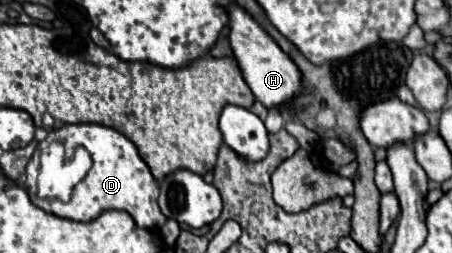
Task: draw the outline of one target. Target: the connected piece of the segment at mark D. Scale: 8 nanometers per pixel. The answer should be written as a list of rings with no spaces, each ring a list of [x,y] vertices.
[[[82,123],[82,125],[62,125],[60,129],[52,129],[48,133],[48,137],[38,145],[36,153],[32,155],[28,167],[26,167],[26,191],[36,189],[36,175],[38,175],[38,153],[40,149],[44,149],[46,145],[50,145],[52,141],[62,141],[66,145],[66,149],[74,149],[76,145],[84,145],[90,155],[92,155],[92,169],[86,175],[86,179],[74,189],[72,199],[68,203],[56,201],[56,199],[30,199],[36,207],[44,209],[46,213],[52,213],[56,217],[64,217],[64,219],[72,219],[72,221],[94,221],[100,213],[108,211],[108,209],[124,209],[128,211],[138,227],[148,227],[152,231],[158,231],[164,223],[166,217],[162,215],[160,207],[158,207],[158,183],[152,177],[148,165],[144,163],[144,159],[136,153],[136,145],[124,137],[122,133],[118,133],[116,129],[104,127],[104,125],[94,125],[94,123]]]

